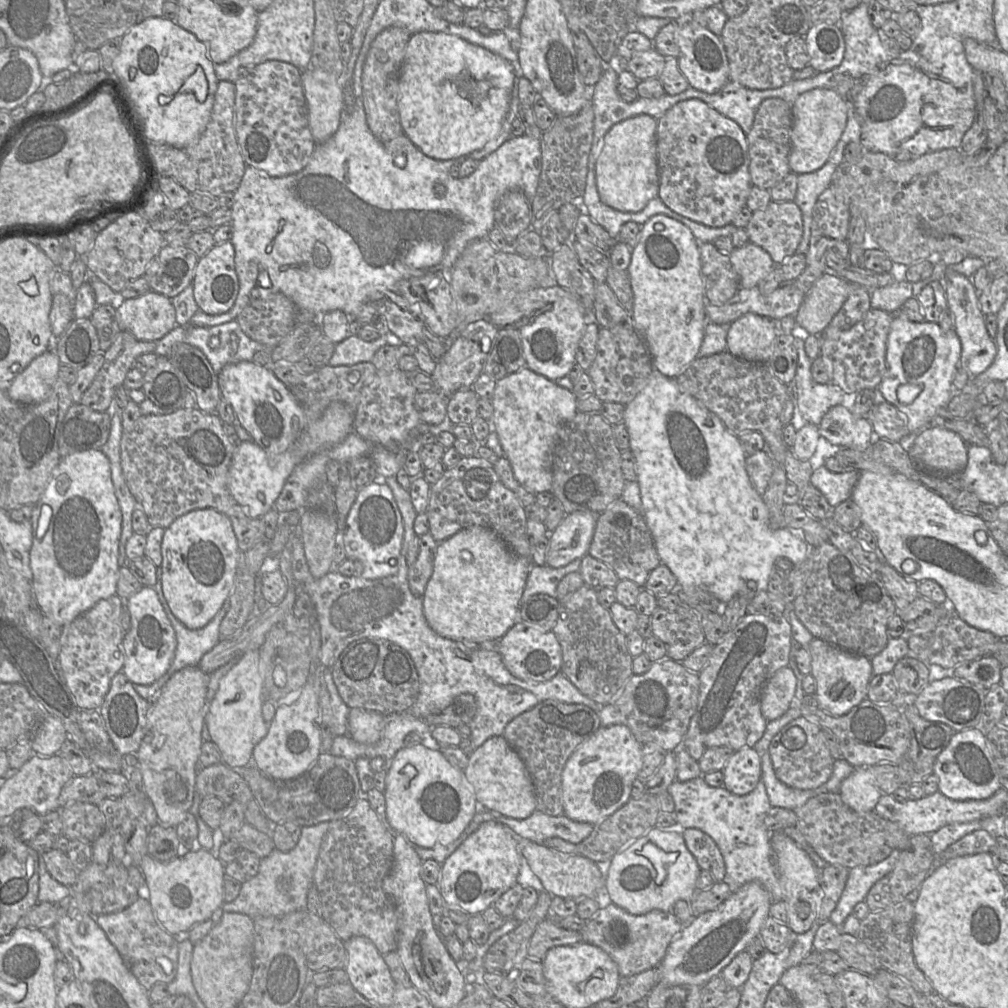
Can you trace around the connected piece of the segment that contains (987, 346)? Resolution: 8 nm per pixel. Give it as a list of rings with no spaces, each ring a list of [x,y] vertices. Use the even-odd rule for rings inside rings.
[[[949,271],[944,281],[948,308],[955,316],[955,331],[960,339],[962,352],[960,364],[970,377],[976,377],[984,373],[993,363],[997,355],[997,344],[988,333],[985,323],[985,315],[979,304],[979,295],[974,287],[972,279],[960,273]]]

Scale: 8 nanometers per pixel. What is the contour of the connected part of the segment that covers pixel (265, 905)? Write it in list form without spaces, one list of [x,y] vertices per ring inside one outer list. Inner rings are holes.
[[[330,821],[301,828],[300,838],[289,851],[274,849],[268,856],[261,858],[258,873],[242,884],[239,895],[232,902],[223,903],[223,913],[236,912],[249,916],[253,920],[259,917],[281,917],[287,913],[307,910],[307,895],[314,884],[314,872],[322,841],[328,831]]]

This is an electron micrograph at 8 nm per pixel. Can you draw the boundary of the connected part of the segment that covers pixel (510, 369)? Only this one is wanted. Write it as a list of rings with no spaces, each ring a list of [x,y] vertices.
[[[513,325],[498,328],[483,372],[498,381],[524,366],[526,366],[526,360],[520,329]]]

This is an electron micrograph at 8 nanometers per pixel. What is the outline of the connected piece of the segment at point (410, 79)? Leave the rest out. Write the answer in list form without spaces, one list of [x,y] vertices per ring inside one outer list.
[[[443,32],[411,35],[399,72],[397,107],[404,134],[425,155],[449,160],[482,149],[499,132],[510,106],[514,68],[505,58]]]

